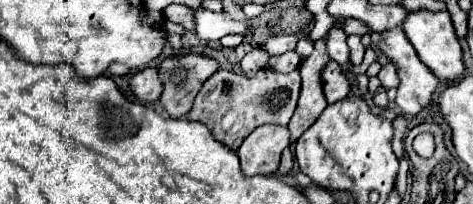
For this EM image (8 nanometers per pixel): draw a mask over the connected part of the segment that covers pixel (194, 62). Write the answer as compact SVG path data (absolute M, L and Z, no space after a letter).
M198 53L166 57L158 67L158 77L164 85L164 91L160 95L164 111L174 119L184 117L192 109L192 101L200 91L202 83L216 69L216 59Z

